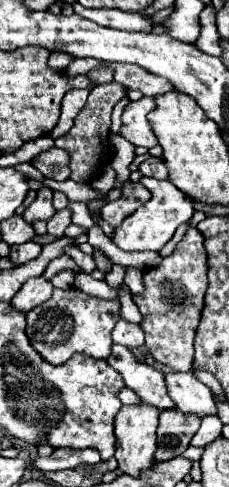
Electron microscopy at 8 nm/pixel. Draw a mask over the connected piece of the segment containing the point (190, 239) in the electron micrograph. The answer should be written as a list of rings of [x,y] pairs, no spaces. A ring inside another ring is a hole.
[[[190,227],[176,249],[162,259],[160,267],[152,267],[144,273],[146,289],[134,295],[144,321],[140,327],[146,333],[146,347],[156,361],[172,367],[174,371],[190,371],[194,361],[194,333],[200,323],[200,313],[204,307],[204,295],[208,287],[208,253],[204,249],[204,237],[196,227]]]

